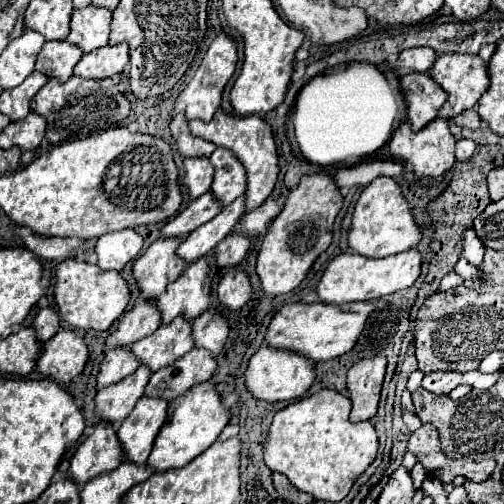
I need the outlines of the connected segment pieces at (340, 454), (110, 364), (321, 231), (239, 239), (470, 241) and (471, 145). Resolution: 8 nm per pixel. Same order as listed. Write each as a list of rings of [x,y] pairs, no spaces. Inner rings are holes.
[[[322,388],[320,392],[316,392],[308,398],[296,400],[292,404],[288,404],[286,408],[278,410],[274,414],[274,420],[268,428],[268,436],[264,442],[266,466],[270,470],[284,474],[292,482],[294,488],[312,494],[316,500],[340,502],[352,488],[354,480],[374,460],[376,450],[378,450],[378,438],[376,438],[374,426],[368,420],[354,424],[348,420],[348,414],[350,414],[350,400],[344,394],[340,394],[336,390],[328,390],[328,388]]]
[[[128,348],[108,350],[100,364],[100,372],[96,376],[96,388],[102,390],[106,386],[112,386],[112,384],[124,380],[126,376],[134,374],[134,370],[138,366],[140,366],[140,362],[130,354]]]
[[[328,174],[302,176],[300,184],[288,194],[284,210],[270,222],[256,258],[256,274],[266,294],[294,290],[310,270],[312,262],[330,246],[334,218],[342,208],[342,194]]]
[[[230,234],[226,240],[222,240],[218,246],[216,246],[216,252],[214,252],[214,260],[216,260],[216,268],[222,270],[222,268],[232,268],[236,266],[248,252],[248,238],[240,236],[240,234]]]
[[[468,228],[462,236],[462,252],[460,256],[466,258],[472,266],[480,266],[482,264],[482,258],[484,258],[484,244],[478,240],[478,236],[474,234],[472,228]]]
[[[460,138],[456,142],[456,160],[468,160],[476,148],[476,142],[470,138]]]

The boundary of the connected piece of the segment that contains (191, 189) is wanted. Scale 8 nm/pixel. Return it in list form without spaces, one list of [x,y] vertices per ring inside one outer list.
[[[186,158],[182,186],[188,194],[188,198],[196,200],[206,190],[210,190],[212,176],[214,176],[214,170],[212,170],[212,164],[208,158]]]

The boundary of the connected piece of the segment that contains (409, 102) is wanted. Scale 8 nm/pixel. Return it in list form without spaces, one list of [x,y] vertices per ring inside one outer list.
[[[406,74],[400,78],[406,96],[406,116],[414,130],[424,128],[438,116],[438,108],[446,102],[446,92],[430,78],[430,74]]]

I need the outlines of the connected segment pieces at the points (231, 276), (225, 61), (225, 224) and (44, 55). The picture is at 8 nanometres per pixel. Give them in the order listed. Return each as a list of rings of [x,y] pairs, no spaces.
[[[230,270],[218,282],[218,302],[228,310],[240,310],[252,294],[250,280],[244,270]]]
[[[218,34],[214,38],[214,42],[210,44],[206,56],[202,58],[200,68],[194,74],[194,80],[182,90],[182,94],[176,100],[176,106],[172,110],[172,116],[176,116],[178,112],[184,112],[186,120],[202,120],[202,122],[210,122],[210,118],[214,116],[214,112],[220,108],[220,98],[222,98],[222,90],[226,86],[226,82],[230,80],[230,76],[234,74],[236,68],[236,44],[230,36],[226,34]]]
[[[244,196],[234,200],[230,206],[226,206],[226,210],[222,210],[216,218],[212,218],[210,222],[198,226],[194,232],[190,232],[186,236],[186,240],[178,246],[176,254],[186,264],[192,264],[198,258],[202,258],[204,254],[208,254],[222,238],[226,238],[230,234],[234,224],[242,218],[242,214],[244,214],[242,200],[244,200]]]
[[[50,40],[42,46],[36,58],[36,70],[44,72],[50,78],[66,82],[72,76],[72,68],[82,54],[82,50],[70,46],[70,42],[66,40]]]

